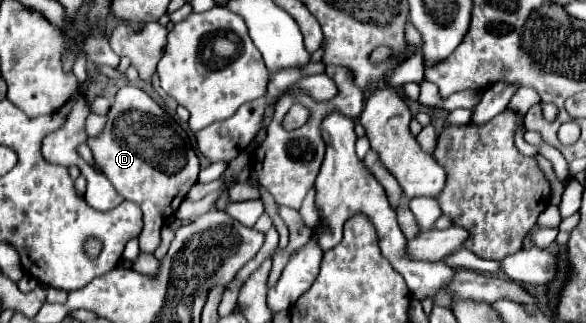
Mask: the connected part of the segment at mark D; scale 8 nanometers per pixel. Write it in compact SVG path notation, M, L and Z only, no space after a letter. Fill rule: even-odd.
M122 87L106 119L102 133L88 139L88 147L92 149L96 167L110 179L114 189L142 209L144 227L138 235L140 251L154 253L160 243L160 227L178 209L186 191L198 179L198 157L178 121L174 117L170 121L170 115L138 87Z

